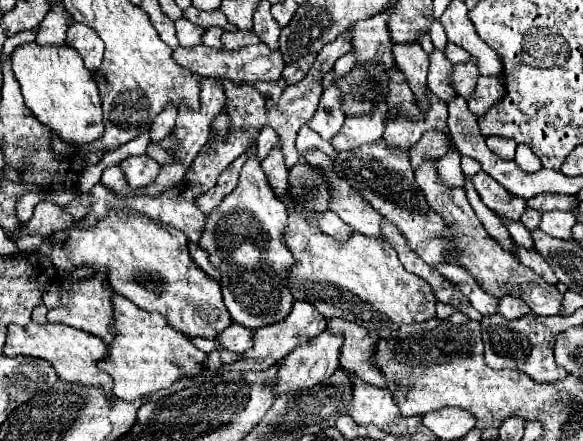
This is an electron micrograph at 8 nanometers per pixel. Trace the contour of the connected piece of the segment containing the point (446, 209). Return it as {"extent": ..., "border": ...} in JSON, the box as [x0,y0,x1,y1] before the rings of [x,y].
{"extent":[416,159,562,315],"border":[[[426,159],[418,171],[416,171],[416,183],[418,187],[424,191],[428,205],[442,215],[444,221],[452,223],[452,239],[454,245],[462,249],[460,255],[460,265],[466,267],[482,285],[484,291],[488,291],[494,297],[504,297],[504,295],[518,295],[522,297],[528,307],[532,309],[534,315],[560,315],[560,307],[562,307],[562,293],[556,289],[556,285],[548,285],[544,279],[540,279],[540,275],[536,275],[532,269],[520,265],[512,253],[508,253],[506,249],[502,249],[482,227],[482,223],[478,221],[478,217],[474,215],[464,191],[460,191],[460,187],[444,187],[444,183],[440,183],[440,175],[436,175],[436,159]]]}

